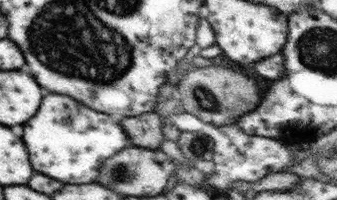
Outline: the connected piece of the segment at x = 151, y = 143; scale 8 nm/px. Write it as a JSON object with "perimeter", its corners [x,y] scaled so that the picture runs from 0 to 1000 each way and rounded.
{"perimeter":[[[433,560],[415,580],[374,585],[356,620],[389,700],[392,730],[445,750],[475,745],[487,700],[481,670],[487,605],[469,565]]]}

